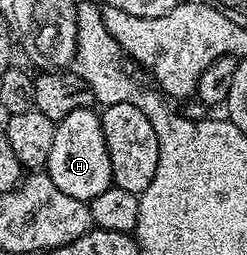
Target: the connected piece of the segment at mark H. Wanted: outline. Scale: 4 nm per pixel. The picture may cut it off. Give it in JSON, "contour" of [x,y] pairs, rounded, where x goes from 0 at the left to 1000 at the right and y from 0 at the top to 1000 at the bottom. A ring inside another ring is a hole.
{"contour":[[[385,424],[283,435],[267,467],[227,478],[219,565],[202,576],[186,675],[235,749],[344,796],[413,765],[413,749],[457,737],[445,608],[413,529],[405,443]]]}

